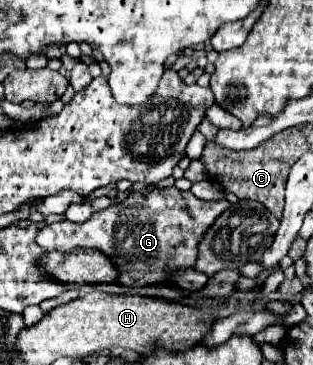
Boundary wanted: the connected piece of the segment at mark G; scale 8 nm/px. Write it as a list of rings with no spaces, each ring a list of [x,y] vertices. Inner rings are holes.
[[[175,186],[163,190],[153,188],[129,194],[123,202],[93,214],[83,224],[63,220],[45,226],[37,232],[37,244],[43,250],[59,250],[65,254],[75,248],[99,250],[117,268],[117,284],[121,286],[171,284],[173,272],[195,266],[199,242],[227,208],[231,208],[227,200],[199,200],[193,192],[181,192]]]

